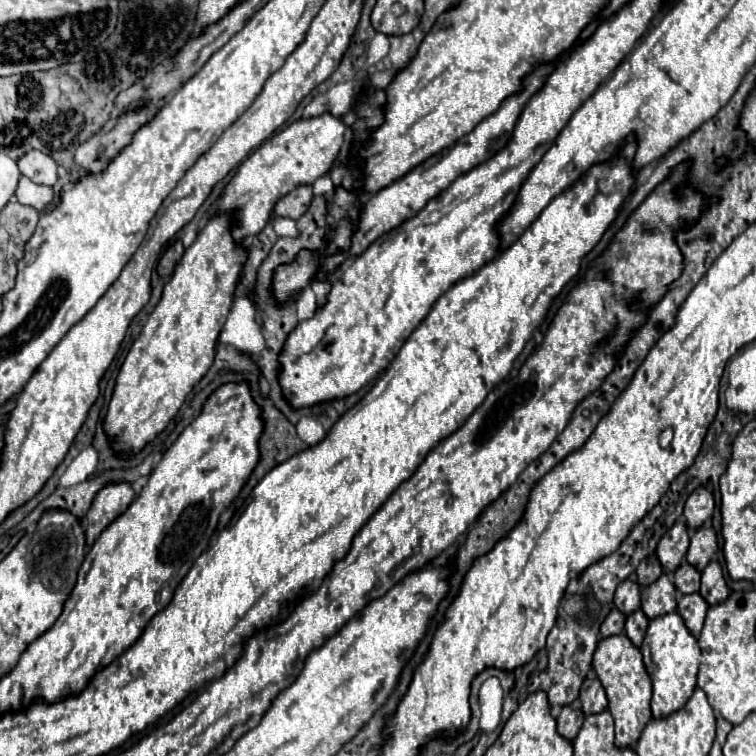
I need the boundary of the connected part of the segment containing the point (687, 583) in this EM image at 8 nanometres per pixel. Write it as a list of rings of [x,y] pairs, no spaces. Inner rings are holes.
[[[683,562],[677,570],[675,570],[675,588],[681,594],[693,594],[699,592],[701,586],[701,572],[695,570],[689,562]]]

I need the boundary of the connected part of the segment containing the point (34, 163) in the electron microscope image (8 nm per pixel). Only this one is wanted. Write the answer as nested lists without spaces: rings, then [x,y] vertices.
[[[31,150],[17,164],[19,164],[21,174],[33,180],[35,184],[53,186],[57,182],[57,168],[59,168],[57,162],[39,150]]]

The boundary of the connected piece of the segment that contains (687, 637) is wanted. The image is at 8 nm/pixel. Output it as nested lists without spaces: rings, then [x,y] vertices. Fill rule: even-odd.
[[[679,612],[663,614],[651,620],[647,628],[647,638],[641,644],[643,662],[653,680],[653,700],[651,710],[655,718],[667,716],[675,710],[681,710],[697,686],[697,672],[701,666],[701,648],[697,638],[685,626],[685,620]]]

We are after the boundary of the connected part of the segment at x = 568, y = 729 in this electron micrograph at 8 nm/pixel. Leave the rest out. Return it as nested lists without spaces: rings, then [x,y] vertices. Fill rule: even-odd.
[[[563,706],[561,714],[559,714],[559,718],[557,718],[557,730],[559,730],[565,738],[573,740],[573,738],[577,736],[577,732],[581,730],[583,722],[585,722],[583,710],[571,708],[571,706]]]

